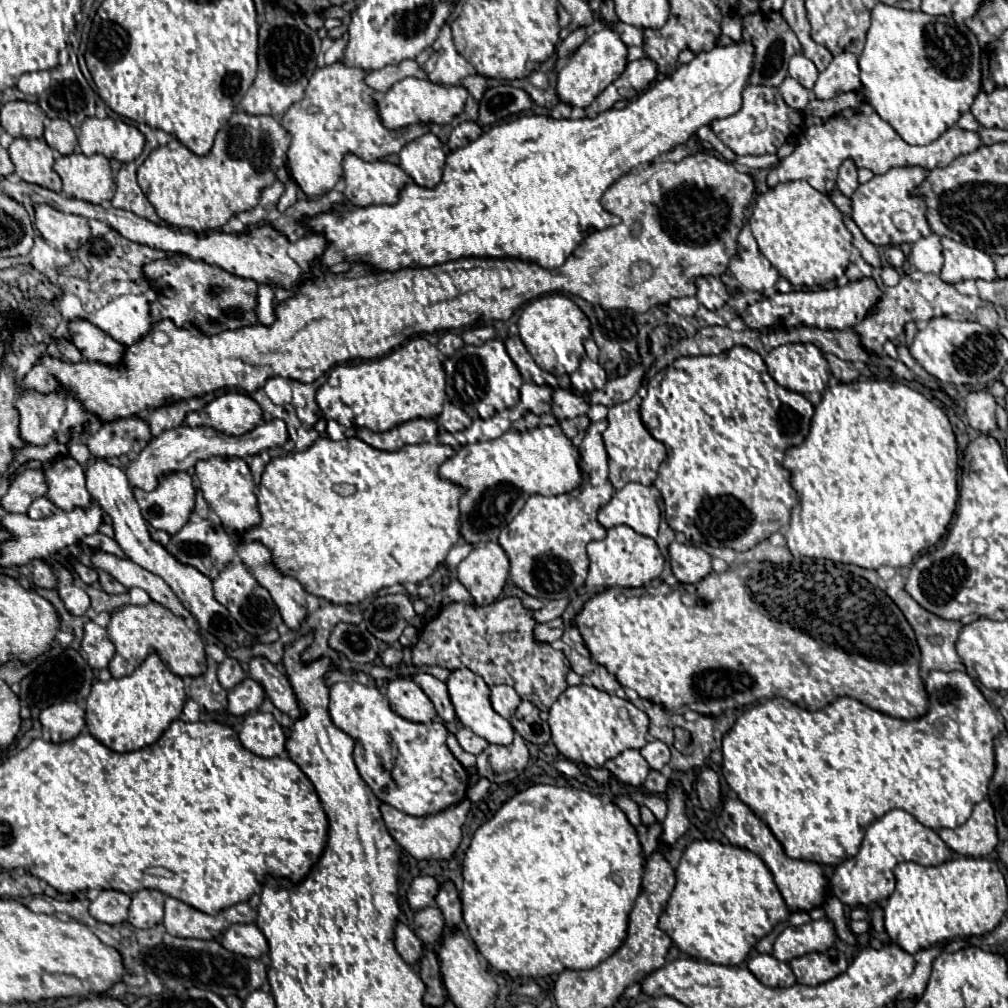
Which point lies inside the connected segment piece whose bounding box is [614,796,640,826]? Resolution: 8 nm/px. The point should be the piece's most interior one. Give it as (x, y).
(629, 807)

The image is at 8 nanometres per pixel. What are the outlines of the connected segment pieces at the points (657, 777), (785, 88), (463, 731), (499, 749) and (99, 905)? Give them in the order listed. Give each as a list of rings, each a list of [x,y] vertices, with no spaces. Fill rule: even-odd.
[[[650,770],[646,782],[644,782],[644,788],[650,792],[650,794],[662,794],[666,792],[668,788],[668,778],[664,778],[660,772],[656,770]]]
[[[786,76],[786,80],[780,84],[778,90],[780,90],[784,102],[790,108],[796,108],[796,110],[804,110],[806,108],[806,104],[808,104],[808,90],[798,80]]]
[[[460,728],[460,730],[456,732],[456,738],[458,738],[460,746],[462,746],[466,752],[476,754],[476,756],[478,756],[486,746],[488,746],[484,738],[476,736],[476,734],[474,734],[472,730],[468,730],[468,728]]]
[[[514,732],[514,742],[510,746],[490,744],[486,748],[486,752],[490,756],[490,766],[496,772],[506,772],[506,770],[522,772],[524,766],[528,764],[528,758],[530,758],[526,742],[522,740],[522,736],[518,732]]]
[[[100,890],[98,898],[90,904],[90,914],[106,924],[120,924],[128,918],[130,896],[118,890]]]

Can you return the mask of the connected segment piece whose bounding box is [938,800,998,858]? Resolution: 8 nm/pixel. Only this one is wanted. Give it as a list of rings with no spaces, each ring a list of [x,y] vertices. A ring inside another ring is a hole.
[[[988,800],[978,802],[974,806],[972,816],[962,826],[956,826],[954,830],[942,828],[938,830],[938,836],[956,854],[962,854],[962,856],[970,854],[974,858],[988,856],[998,844],[996,820],[994,820],[994,810],[990,802]]]

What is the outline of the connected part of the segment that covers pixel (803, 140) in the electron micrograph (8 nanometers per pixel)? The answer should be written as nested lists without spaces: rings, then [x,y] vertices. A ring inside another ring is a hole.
[[[866,104],[866,114],[862,110],[846,109],[832,116],[826,124],[808,128],[798,138],[796,150],[770,170],[768,186],[772,188],[782,182],[806,180],[814,190],[822,194],[830,194],[836,184],[838,168],[846,158],[852,158],[858,168],[868,168],[874,174],[884,174],[886,170],[896,166],[922,166],[926,170],[932,170],[932,168],[944,168],[954,158],[974,152],[980,144],[982,142],[978,132],[968,132],[968,130],[962,130],[960,126],[952,126],[932,144],[910,146],[896,134],[896,130],[886,120],[882,120],[876,114],[876,110],[870,104]]]

